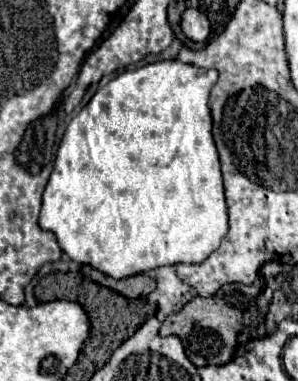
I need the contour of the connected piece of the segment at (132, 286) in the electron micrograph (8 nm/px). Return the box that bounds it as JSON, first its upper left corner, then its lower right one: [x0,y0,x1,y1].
[91,270,155,300]

